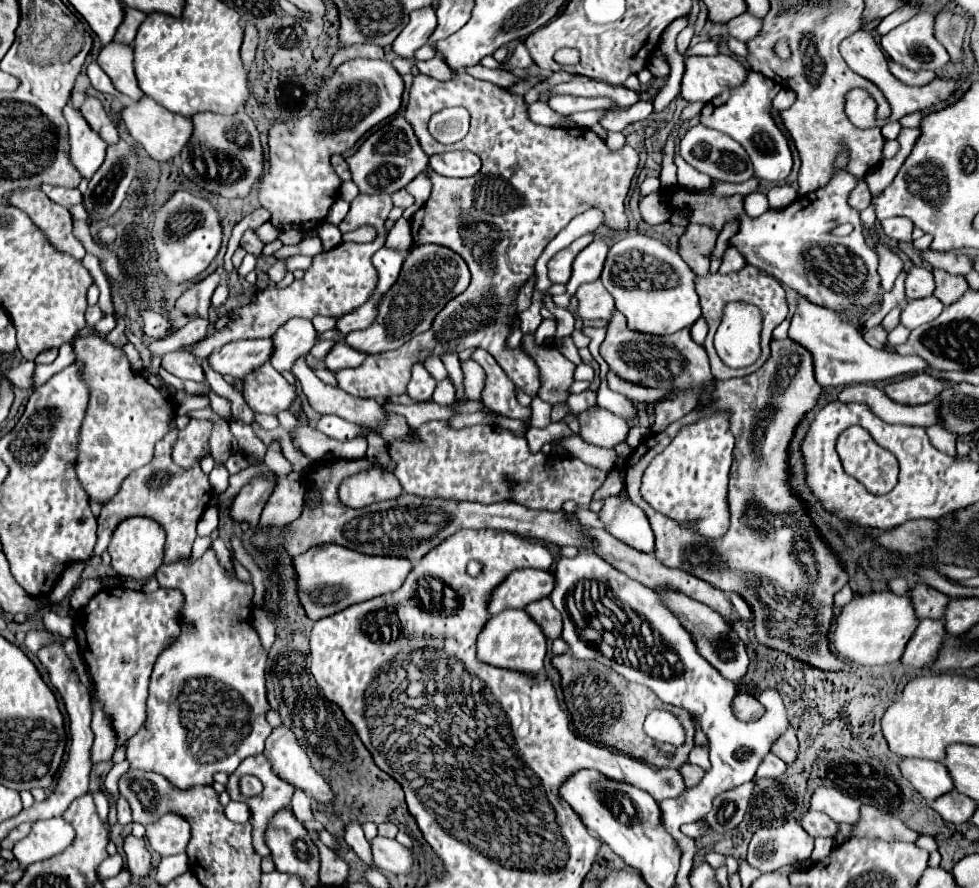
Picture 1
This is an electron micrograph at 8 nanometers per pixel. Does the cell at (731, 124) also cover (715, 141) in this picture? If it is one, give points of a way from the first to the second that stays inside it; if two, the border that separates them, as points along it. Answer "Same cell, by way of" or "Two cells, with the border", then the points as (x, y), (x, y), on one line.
Two cells, with the border (701, 122), (710, 129), (729, 135), (734, 141), (742, 145), (749, 155), (755, 177)

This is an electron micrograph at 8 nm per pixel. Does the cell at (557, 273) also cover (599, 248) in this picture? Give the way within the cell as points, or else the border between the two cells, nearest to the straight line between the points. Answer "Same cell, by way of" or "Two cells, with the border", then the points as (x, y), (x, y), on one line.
Two cells, with the border (566, 284), (570, 280), (572, 265), (576, 255), (596, 238)

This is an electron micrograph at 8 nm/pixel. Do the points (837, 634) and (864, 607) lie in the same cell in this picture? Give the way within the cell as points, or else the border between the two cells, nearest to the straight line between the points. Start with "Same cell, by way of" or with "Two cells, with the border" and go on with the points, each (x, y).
Same cell, by way of (850, 619)

